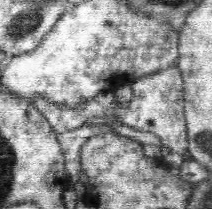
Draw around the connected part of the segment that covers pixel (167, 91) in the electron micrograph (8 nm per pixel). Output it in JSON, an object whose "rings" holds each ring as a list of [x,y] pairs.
{"rings":[[[173,65],[165,70],[149,73],[141,78],[134,79],[130,85],[133,93],[131,102],[123,108],[117,102],[117,108],[113,110],[113,116],[129,128],[135,128],[139,132],[155,134],[163,145],[171,149],[171,153],[186,155],[188,134],[184,115],[184,80],[179,67]]]}

